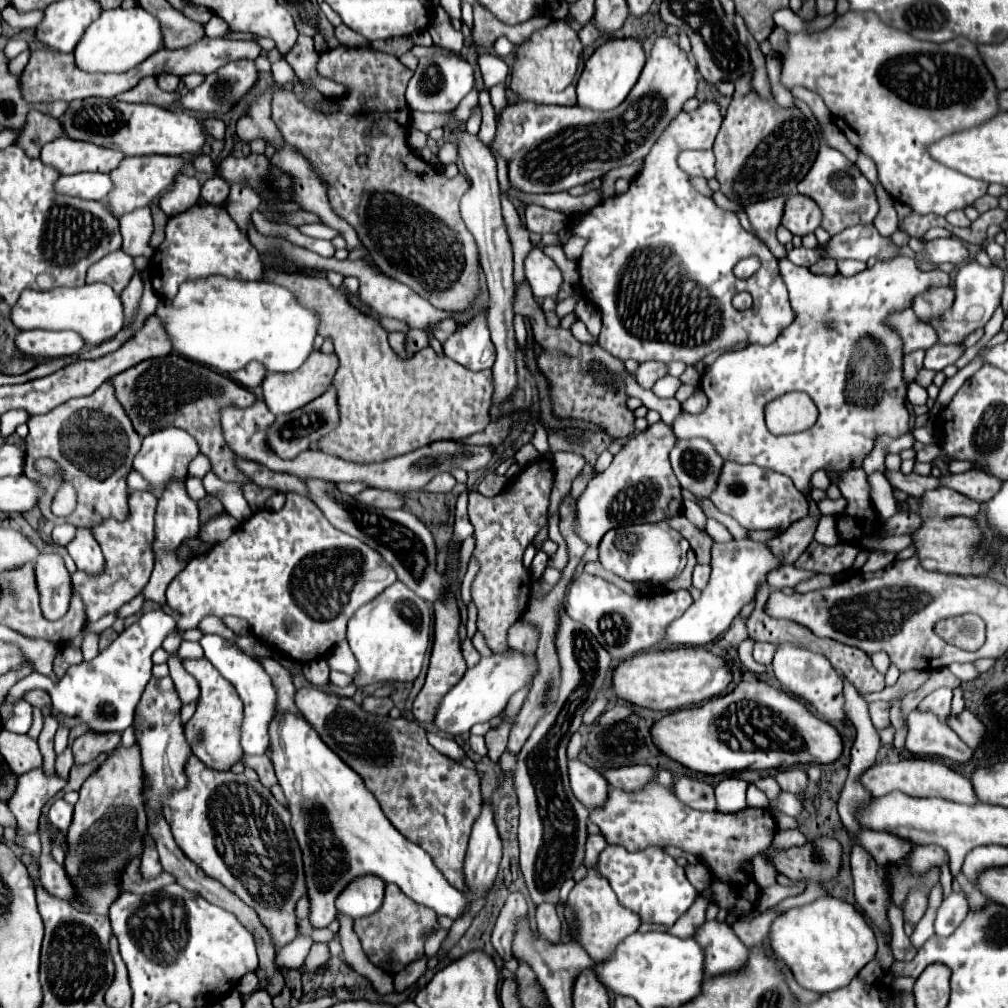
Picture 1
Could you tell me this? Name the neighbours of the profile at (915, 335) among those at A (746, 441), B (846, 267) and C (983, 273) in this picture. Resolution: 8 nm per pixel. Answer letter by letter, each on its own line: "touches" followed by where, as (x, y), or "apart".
A: touches (893, 330)
B: apart
C: touches (931, 328)

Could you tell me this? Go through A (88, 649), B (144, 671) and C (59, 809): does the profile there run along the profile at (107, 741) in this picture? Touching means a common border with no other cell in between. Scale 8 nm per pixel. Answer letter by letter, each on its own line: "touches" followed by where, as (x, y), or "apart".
A: apart
B: touches (102, 733)
C: apart

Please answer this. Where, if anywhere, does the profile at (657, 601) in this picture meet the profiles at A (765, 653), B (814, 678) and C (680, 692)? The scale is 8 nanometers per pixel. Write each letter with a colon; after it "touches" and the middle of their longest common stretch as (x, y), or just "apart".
A: apart
B: apart
C: touches (635, 654)

